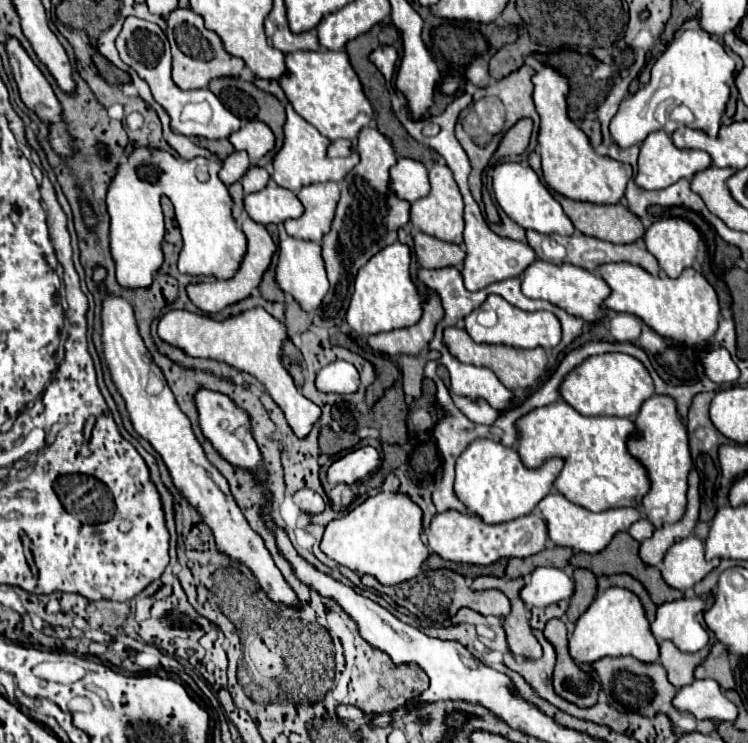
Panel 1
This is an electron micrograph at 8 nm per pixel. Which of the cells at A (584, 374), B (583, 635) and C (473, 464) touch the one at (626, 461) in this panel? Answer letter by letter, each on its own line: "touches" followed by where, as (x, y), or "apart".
A: touches (594, 415)
B: apart
C: touches (542, 463)

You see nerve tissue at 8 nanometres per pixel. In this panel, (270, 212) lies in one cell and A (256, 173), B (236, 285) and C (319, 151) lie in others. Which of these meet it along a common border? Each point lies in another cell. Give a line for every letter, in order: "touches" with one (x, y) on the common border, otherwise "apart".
A: touches (259, 190)
B: touches (257, 221)
C: touches (282, 187)

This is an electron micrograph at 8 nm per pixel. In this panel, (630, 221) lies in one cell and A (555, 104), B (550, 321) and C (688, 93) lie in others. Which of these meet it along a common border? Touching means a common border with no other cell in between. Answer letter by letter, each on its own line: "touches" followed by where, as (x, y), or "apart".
A: touches (584, 201)
B: apart
C: apart

